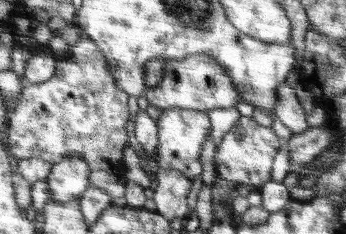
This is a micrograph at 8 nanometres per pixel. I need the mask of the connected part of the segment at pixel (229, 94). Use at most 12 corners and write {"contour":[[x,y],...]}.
{"contour":[[209,54],[163,62],[151,106],[207,111],[243,100]]}

